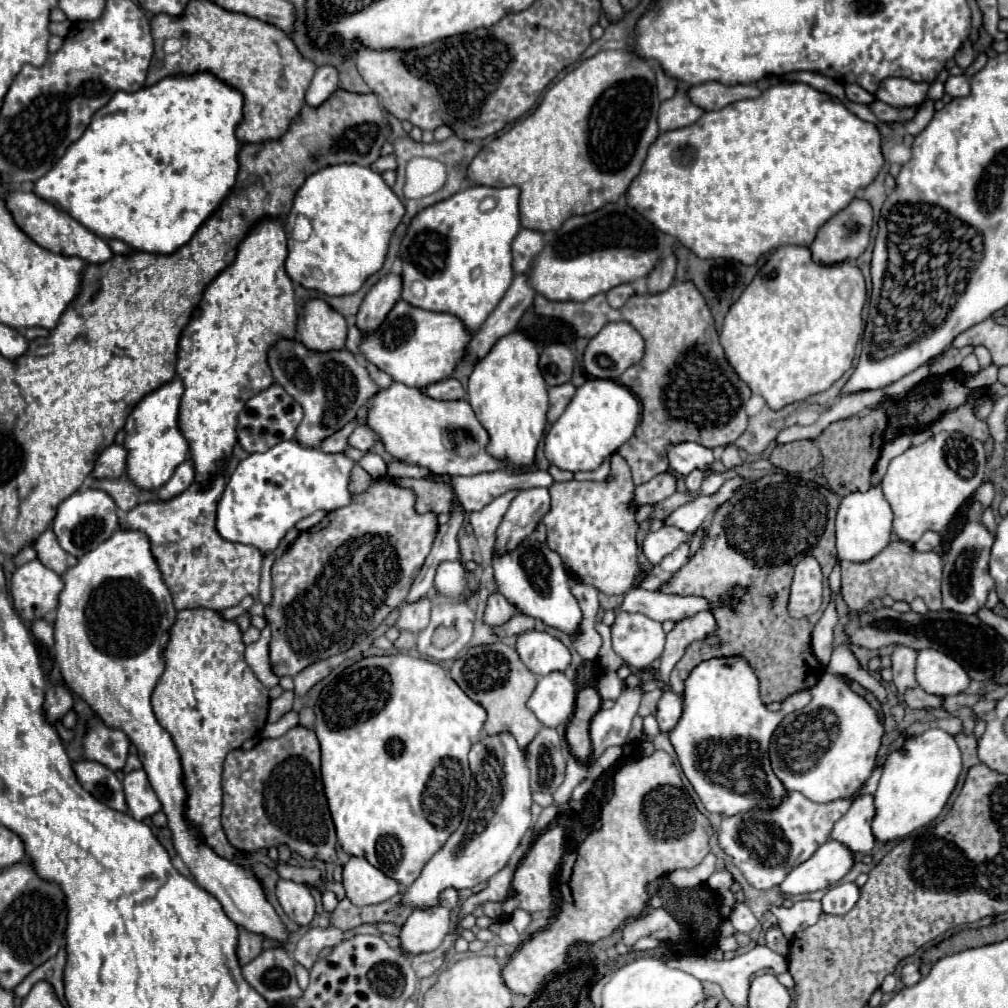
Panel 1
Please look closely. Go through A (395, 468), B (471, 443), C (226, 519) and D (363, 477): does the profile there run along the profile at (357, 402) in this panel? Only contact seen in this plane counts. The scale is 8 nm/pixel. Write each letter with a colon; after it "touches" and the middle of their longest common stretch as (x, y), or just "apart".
A: apart
B: touches (371, 395)
C: touches (304, 445)
D: apart

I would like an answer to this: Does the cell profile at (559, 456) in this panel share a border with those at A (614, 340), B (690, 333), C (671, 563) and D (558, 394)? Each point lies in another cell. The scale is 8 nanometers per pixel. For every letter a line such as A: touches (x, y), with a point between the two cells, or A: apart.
A: touches (602, 378)
B: touches (639, 414)
C: apart
D: touches (565, 408)

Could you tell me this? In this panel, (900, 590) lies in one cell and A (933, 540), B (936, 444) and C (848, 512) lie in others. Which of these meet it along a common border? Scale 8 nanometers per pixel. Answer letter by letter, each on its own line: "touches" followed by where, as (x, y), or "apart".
A: touches (923, 551)
B: touches (903, 540)
C: touches (871, 558)

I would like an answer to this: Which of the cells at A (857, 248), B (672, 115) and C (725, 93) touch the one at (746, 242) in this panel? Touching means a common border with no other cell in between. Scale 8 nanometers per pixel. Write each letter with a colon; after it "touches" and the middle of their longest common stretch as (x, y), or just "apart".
A: touches (830, 218)
B: touches (683, 126)
C: touches (733, 102)

